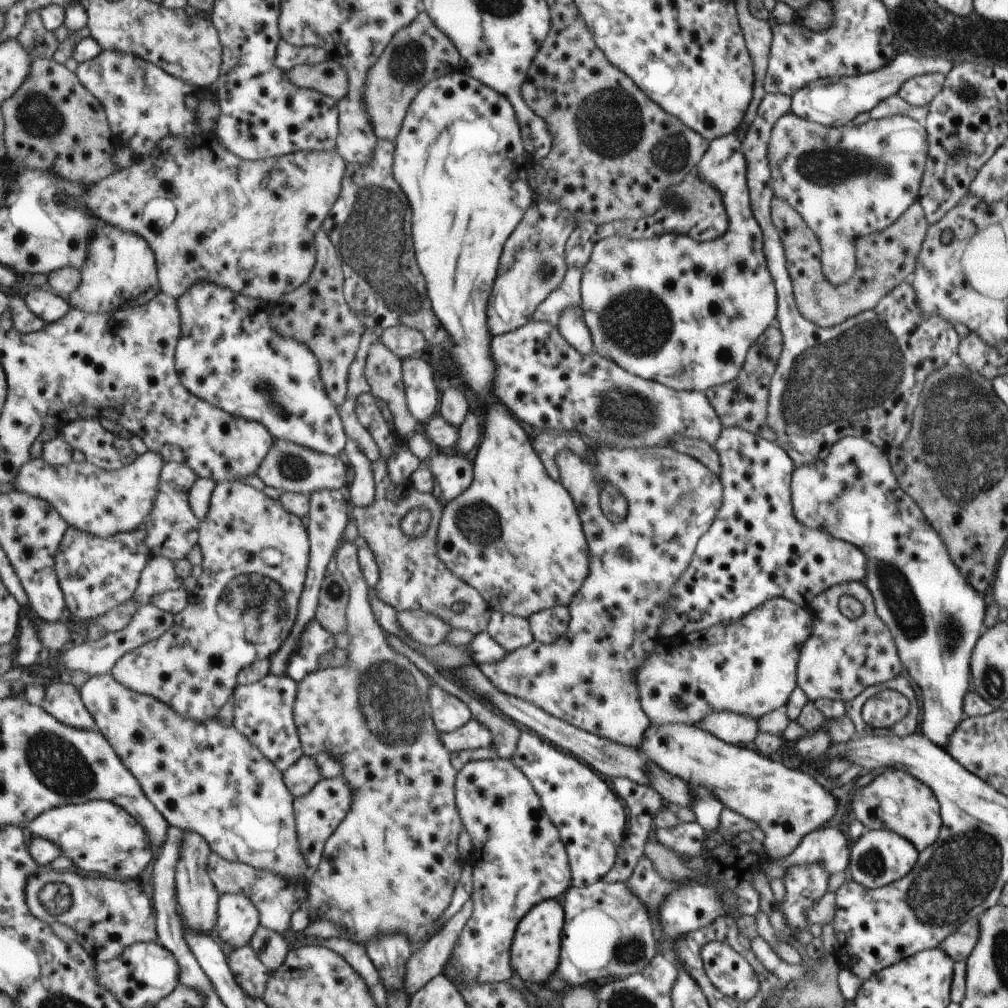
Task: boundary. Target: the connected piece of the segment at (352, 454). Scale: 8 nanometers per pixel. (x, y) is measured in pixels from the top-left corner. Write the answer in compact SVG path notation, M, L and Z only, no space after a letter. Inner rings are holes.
M350 438L345 451L352 466L355 467L355 479L349 489L352 502L354 506L366 508L374 502L374 496L376 496L372 461L364 456L364 452L360 450L360 444L354 438Z

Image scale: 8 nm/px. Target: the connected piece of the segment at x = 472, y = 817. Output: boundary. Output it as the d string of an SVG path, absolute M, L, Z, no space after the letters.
M497 757L496 759L482 759L469 762L459 771L455 792L457 795L459 814L462 816L463 824L467 832L472 836L473 857L471 860L478 870L473 873L474 888L471 900L474 904L474 912L472 912L472 916L466 921L464 930L462 930L458 940L456 940L456 944L454 944L454 948L452 948L452 954L444 966L443 974L451 979L453 984L456 980L458 980L458 982L466 982L466 984L496 984L497 982L506 982L513 974L512 967L510 966L510 950L518 922L520 922L534 906L540 904L540 902L550 900L551 898L562 897L567 890L571 888L573 879L571 878L568 854L566 854L566 848L564 844L562 844L562 840L560 840L557 825L550 820L548 814L546 814L545 810L541 807L540 798L538 798L538 794L534 792L534 788L532 788L532 784L530 784L527 775L525 775L519 767L516 767L515 763L511 760Z

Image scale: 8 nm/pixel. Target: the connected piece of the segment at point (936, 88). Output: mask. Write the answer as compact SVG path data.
M940 73L916 75L904 82L899 95L910 106L923 107L929 105L942 92L944 84L946 76Z

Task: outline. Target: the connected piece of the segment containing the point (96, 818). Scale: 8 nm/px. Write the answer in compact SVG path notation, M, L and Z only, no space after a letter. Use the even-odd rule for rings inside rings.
M92 800L84 804L66 805L43 812L26 826L30 837L44 837L59 843L64 856L90 874L105 874L114 879L138 878L156 858L148 828L131 811L110 800Z

